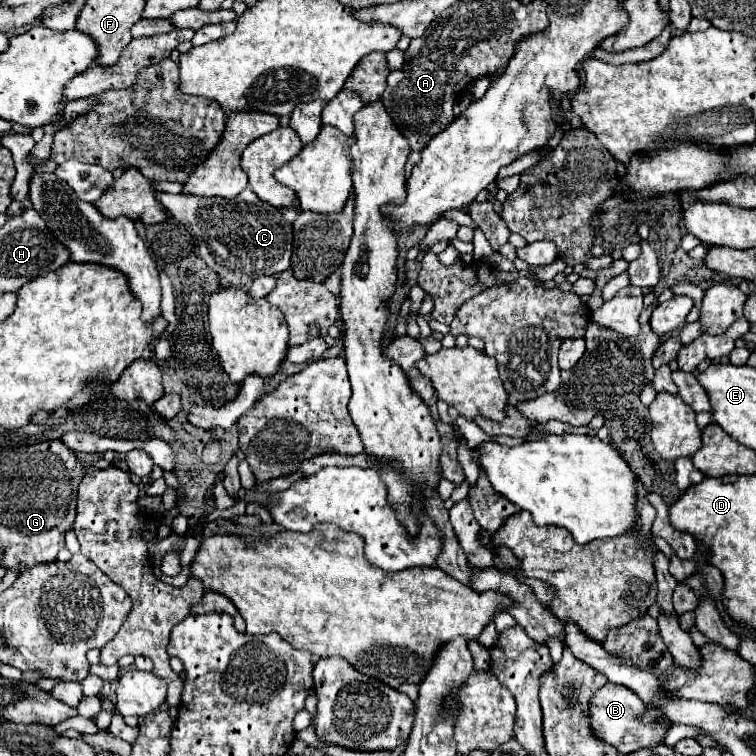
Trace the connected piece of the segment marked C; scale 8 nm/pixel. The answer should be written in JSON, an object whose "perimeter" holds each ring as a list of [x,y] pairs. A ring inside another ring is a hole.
{"perimeter":[[[244,189],[232,201],[222,199],[222,197],[190,197],[190,195],[182,195],[182,193],[170,195],[170,193],[162,193],[162,191],[156,191],[156,197],[158,197],[158,203],[166,209],[170,219],[174,219],[176,223],[182,223],[186,227],[196,227],[198,225],[196,241],[198,241],[198,247],[200,247],[200,255],[206,261],[206,265],[224,283],[228,283],[232,287],[238,287],[238,289],[248,289],[256,277],[276,275],[276,273],[290,267],[292,225],[288,221],[284,221],[282,213],[276,207],[266,205],[264,201],[260,201],[254,191]]]}

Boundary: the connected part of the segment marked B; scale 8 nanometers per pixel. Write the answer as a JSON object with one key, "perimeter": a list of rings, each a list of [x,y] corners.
{"perimeter":[[[606,683],[590,699],[590,727],[594,729],[594,737],[612,745],[620,755],[634,753],[642,747],[658,745],[664,739],[666,727],[662,723],[650,723],[650,725],[640,723],[638,715],[642,715],[642,713],[644,713],[644,703],[640,701],[640,697],[634,691],[630,691],[624,685]]]}

